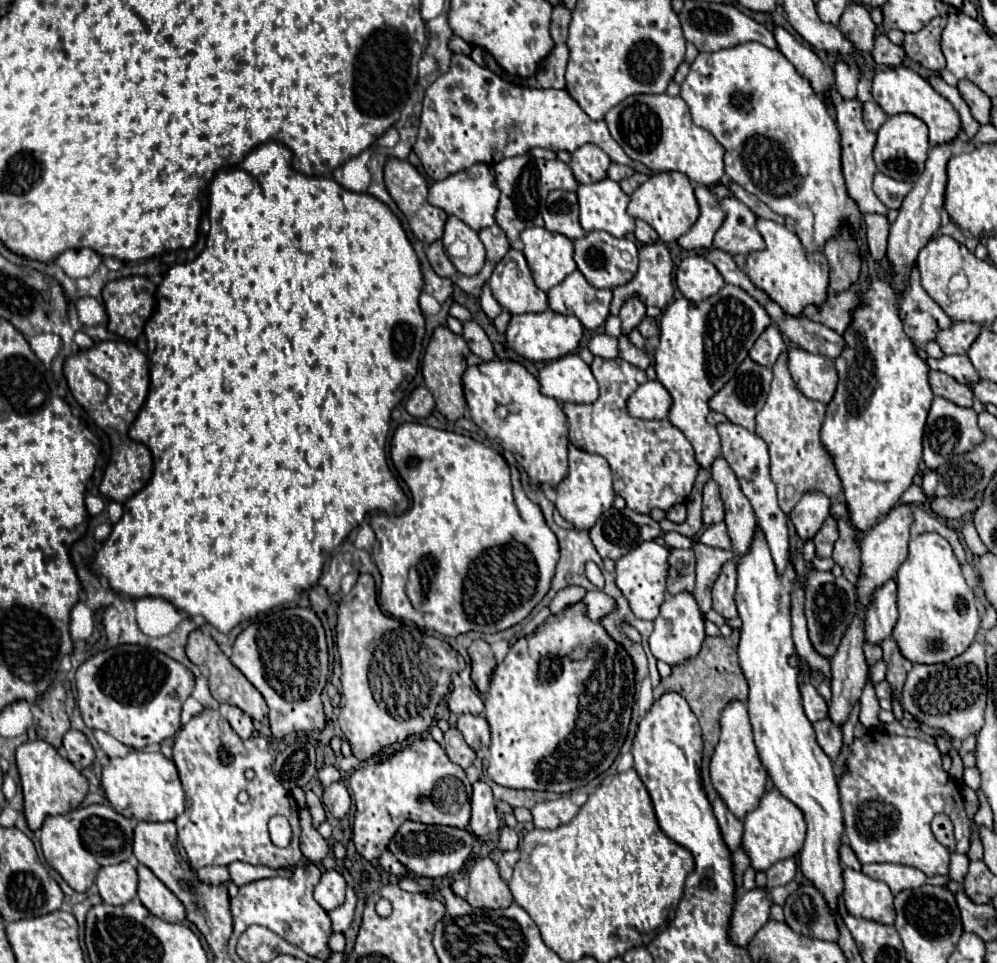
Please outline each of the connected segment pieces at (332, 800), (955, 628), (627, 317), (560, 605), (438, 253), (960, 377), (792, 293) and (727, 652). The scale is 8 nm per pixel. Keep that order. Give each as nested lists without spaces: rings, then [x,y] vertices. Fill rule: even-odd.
[[[334,782],[334,784],[328,788],[328,792],[324,792],[322,804],[324,804],[324,808],[326,808],[332,816],[344,818],[344,816],[348,814],[348,810],[350,810],[352,800],[350,800],[350,794],[348,794],[346,786],[340,784],[340,782]]]
[[[936,532],[920,534],[910,540],[910,552],[896,574],[898,584],[898,622],[892,638],[900,654],[912,664],[942,664],[960,656],[976,636],[980,616],[976,598],[962,576],[962,568],[946,538]]]
[[[630,298],[622,310],[620,310],[620,320],[622,320],[622,334],[630,334],[634,328],[638,328],[638,324],[642,322],[642,318],[646,316],[646,308],[638,298]]]
[[[568,586],[568,588],[564,588],[562,592],[558,592],[556,594],[556,598],[550,602],[550,612],[552,614],[558,614],[558,612],[562,612],[566,606],[572,606],[572,604],[576,604],[576,602],[580,602],[582,600],[582,596],[584,596],[584,588],[580,588],[580,586]]]
[[[440,240],[430,244],[426,254],[428,254],[428,260],[430,260],[430,264],[432,264],[432,268],[438,276],[442,276],[442,278],[456,278],[458,276],[458,272],[452,266],[452,262],[450,262],[446,250],[444,250],[444,244]]]
[[[922,348],[918,350],[918,356],[928,364],[930,370],[940,370],[940,372],[956,378],[958,382],[978,380],[978,374],[976,374],[972,362],[968,360],[968,356],[944,356],[940,360],[934,360]]]
[[[758,218],[758,232],[762,234],[766,248],[752,252],[746,258],[746,272],[754,286],[776,302],[790,316],[804,316],[806,306],[822,308],[828,298],[828,262],[820,252],[806,252],[798,236],[786,226]]]
[[[734,630],[728,638],[726,636],[716,636],[716,638],[706,636],[700,654],[696,658],[680,664],[680,666],[674,666],[672,676],[662,680],[660,686],[654,690],[656,698],[664,692],[670,692],[670,690],[678,692],[680,696],[684,696],[688,700],[692,712],[696,714],[696,718],[700,722],[700,728],[702,728],[702,740],[704,740],[702,784],[704,784],[704,790],[706,790],[706,796],[708,796],[710,802],[714,802],[716,796],[718,796],[716,790],[710,784],[708,764],[710,764],[710,758],[712,758],[714,748],[716,748],[716,738],[720,736],[720,724],[718,724],[720,714],[730,704],[730,700],[746,700],[748,698],[748,684],[746,684],[746,678],[744,678],[744,672],[738,664],[738,654],[736,654],[738,638],[740,638],[738,630]]]

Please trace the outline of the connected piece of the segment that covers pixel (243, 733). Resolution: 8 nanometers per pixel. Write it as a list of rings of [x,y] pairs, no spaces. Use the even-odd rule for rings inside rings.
[[[230,708],[228,710],[228,722],[230,726],[234,728],[234,732],[240,736],[240,738],[250,738],[252,732],[254,732],[254,726],[252,726],[252,718],[248,714],[244,714],[240,708]]]

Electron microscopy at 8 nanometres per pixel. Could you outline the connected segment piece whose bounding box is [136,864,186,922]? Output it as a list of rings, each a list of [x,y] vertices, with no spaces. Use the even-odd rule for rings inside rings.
[[[138,864],[138,898],[140,902],[164,922],[182,922],[186,918],[184,906],[178,898],[142,864]]]

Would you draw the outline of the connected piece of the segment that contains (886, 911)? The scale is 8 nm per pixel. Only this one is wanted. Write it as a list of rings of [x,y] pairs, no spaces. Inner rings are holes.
[[[844,868],[844,906],[854,918],[894,924],[894,894],[886,882],[868,878],[862,872]]]

